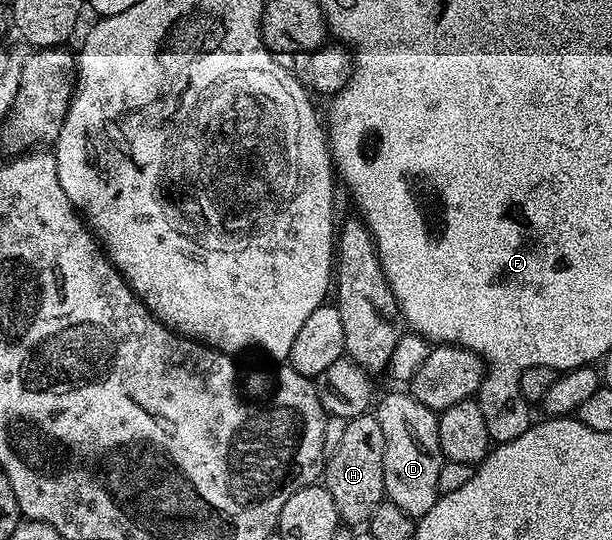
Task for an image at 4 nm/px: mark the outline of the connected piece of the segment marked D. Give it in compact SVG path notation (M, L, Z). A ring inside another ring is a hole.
M393 389L390 395L380 396L375 407L379 429L383 429L383 481L388 502L399 505L414 521L435 505L439 489L439 469L443 462L439 445L438 412L427 409L405 389Z

